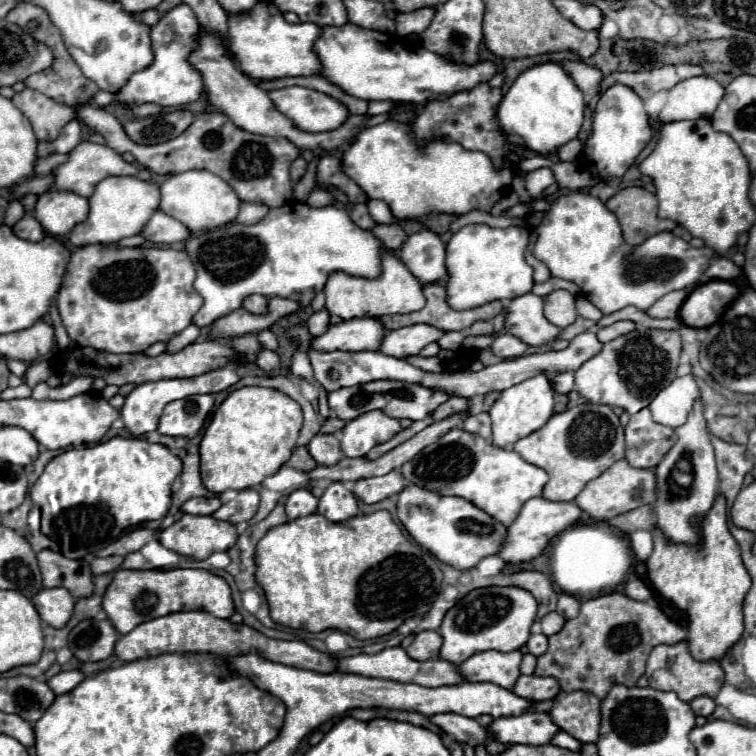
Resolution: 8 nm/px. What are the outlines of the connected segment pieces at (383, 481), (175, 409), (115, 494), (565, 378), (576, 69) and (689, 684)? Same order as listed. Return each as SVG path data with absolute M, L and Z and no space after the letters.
M391 471L383 477L369 477L369 479L355 481L353 493L363 503L377 503L391 495L397 495L399 491L405 489L405 485L407 481L403 479L403 475L399 471Z
M191 395L179 401L171 401L161 415L157 431L163 435L191 439L203 427L213 405L213 395Z
M113 437L93 447L69 449L51 459L41 477L31 487L31 501L41 509L41 533L59 543L69 559L85 559L85 553L107 547L125 529L145 521L161 519L171 505L171 483L181 473L181 459L165 445L149 443L139 437Z
M559 373L553 379L553 389L557 393L569 393L573 389L573 373Z
M565 61L561 63L565 67L565 71L573 77L573 81L577 83L577 87L587 95L587 99L591 99L595 93L599 93L599 81L601 81L601 71L585 65L585 63L573 63L573 61Z
M681 641L677 645L659 645L651 651L649 661L647 661L647 671L649 687L661 689L661 691L673 691L681 701L693 701L699 695L707 697L717 697L719 689L723 687L723 669L717 661L695 661L687 649L687 643Z

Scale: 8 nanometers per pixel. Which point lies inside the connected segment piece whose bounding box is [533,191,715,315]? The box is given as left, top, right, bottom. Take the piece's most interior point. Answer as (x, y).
(579, 240)

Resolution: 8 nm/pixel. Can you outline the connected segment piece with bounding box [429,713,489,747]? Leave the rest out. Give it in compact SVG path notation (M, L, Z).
M441 713L429 717L429 721L437 727L441 727L447 735L453 735L459 743L469 743L471 747L487 741L487 729L481 727L475 719L457 715L457 713Z

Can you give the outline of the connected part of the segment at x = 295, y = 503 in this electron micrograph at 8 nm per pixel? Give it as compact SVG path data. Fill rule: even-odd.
M307 489L293 491L285 501L285 511L287 511L289 521L311 515L311 513L315 513L315 509L317 509L317 497L313 497L311 491L307 491Z

